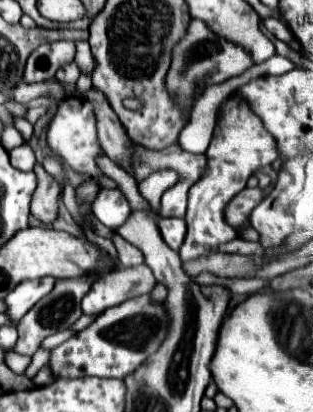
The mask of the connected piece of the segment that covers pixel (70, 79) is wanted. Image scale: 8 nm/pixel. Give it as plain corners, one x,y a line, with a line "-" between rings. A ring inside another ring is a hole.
75,59
63,67
59,67
57,75
55,75
59,81
67,81
67,83
75,83
79,79
79,67
75,63

